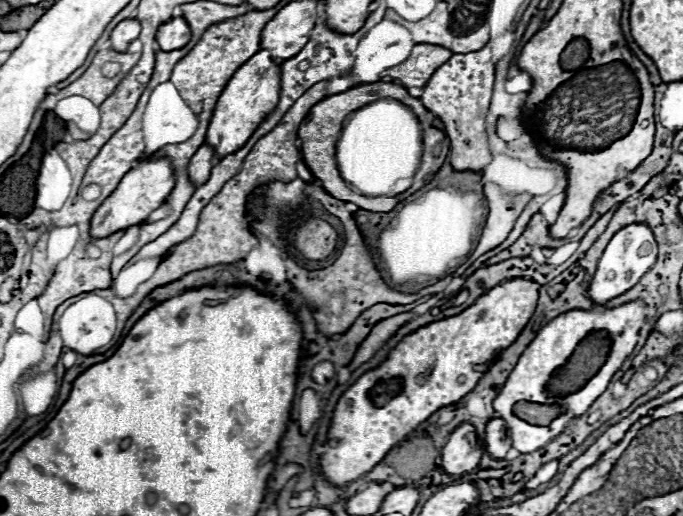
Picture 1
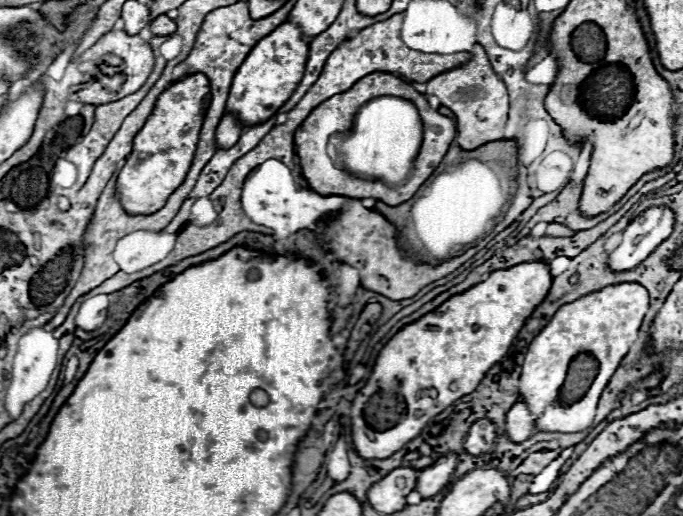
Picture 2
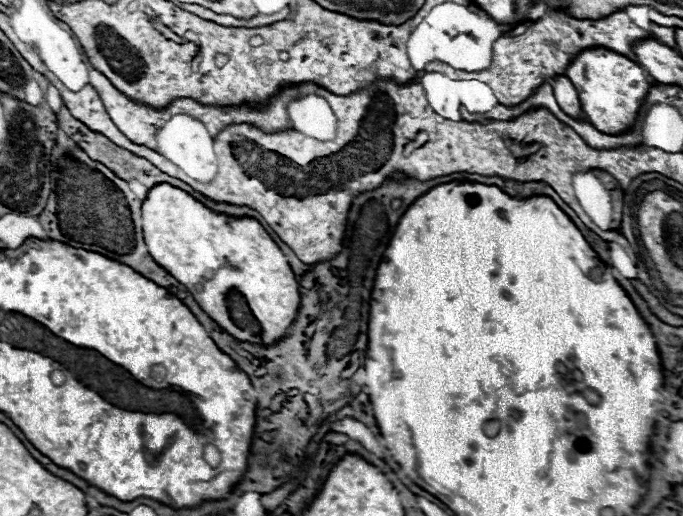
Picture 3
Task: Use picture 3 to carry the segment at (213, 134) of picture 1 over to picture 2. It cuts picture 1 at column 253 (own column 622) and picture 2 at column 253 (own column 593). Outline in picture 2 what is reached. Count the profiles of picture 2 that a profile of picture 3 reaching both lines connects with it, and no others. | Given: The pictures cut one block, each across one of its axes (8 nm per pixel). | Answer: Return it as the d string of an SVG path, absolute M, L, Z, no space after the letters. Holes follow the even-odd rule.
M284 22L272 34L264 36L248 54L248 58L238 68L232 90L226 102L226 112L236 112L238 120L248 128L266 122L276 110L292 96L300 74L304 74L304 62L308 60L308 38L304 38L300 26L294 22Z

